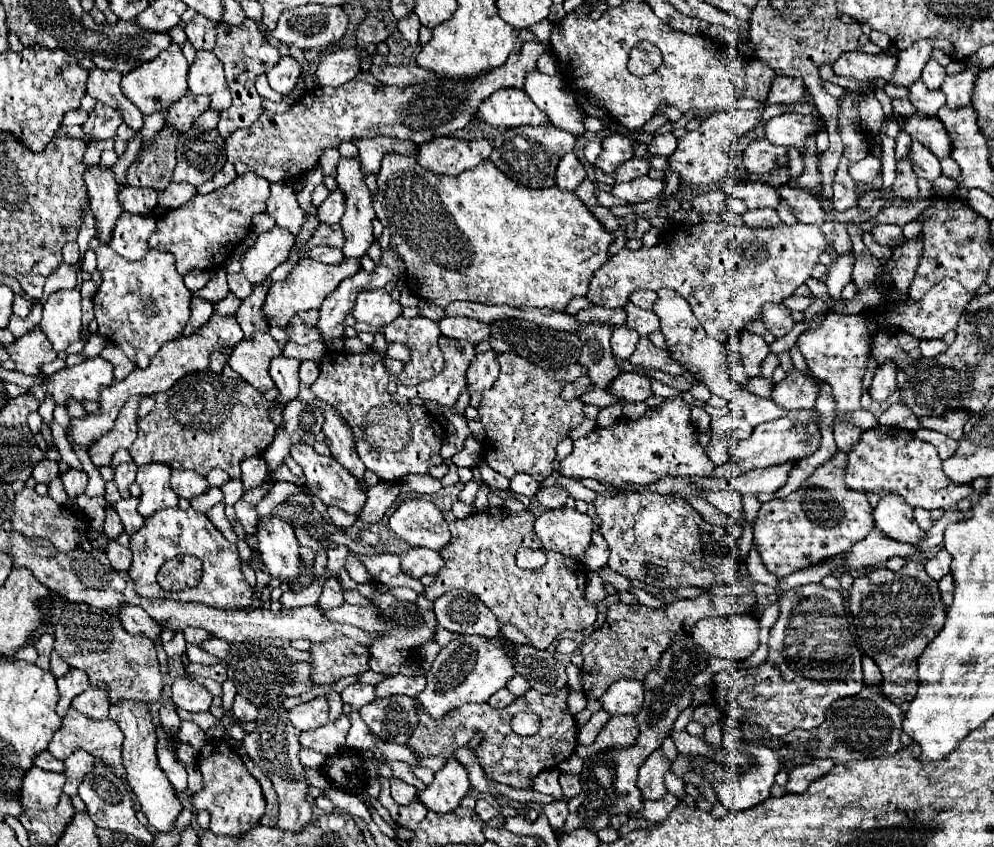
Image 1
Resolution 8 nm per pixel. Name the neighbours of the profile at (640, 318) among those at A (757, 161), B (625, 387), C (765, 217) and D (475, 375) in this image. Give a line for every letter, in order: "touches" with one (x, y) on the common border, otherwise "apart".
A: apart
B: apart
C: apart
D: apart

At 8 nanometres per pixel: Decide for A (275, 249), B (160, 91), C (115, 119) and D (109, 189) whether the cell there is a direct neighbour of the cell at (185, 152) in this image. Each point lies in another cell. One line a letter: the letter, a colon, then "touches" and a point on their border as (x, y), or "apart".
A: apart
B: apart
C: apart
D: apart

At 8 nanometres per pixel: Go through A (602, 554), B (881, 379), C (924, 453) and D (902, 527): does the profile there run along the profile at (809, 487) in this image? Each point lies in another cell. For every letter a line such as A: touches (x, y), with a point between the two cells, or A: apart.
A: apart
B: apart
C: touches (844, 476)
D: touches (873, 518)

